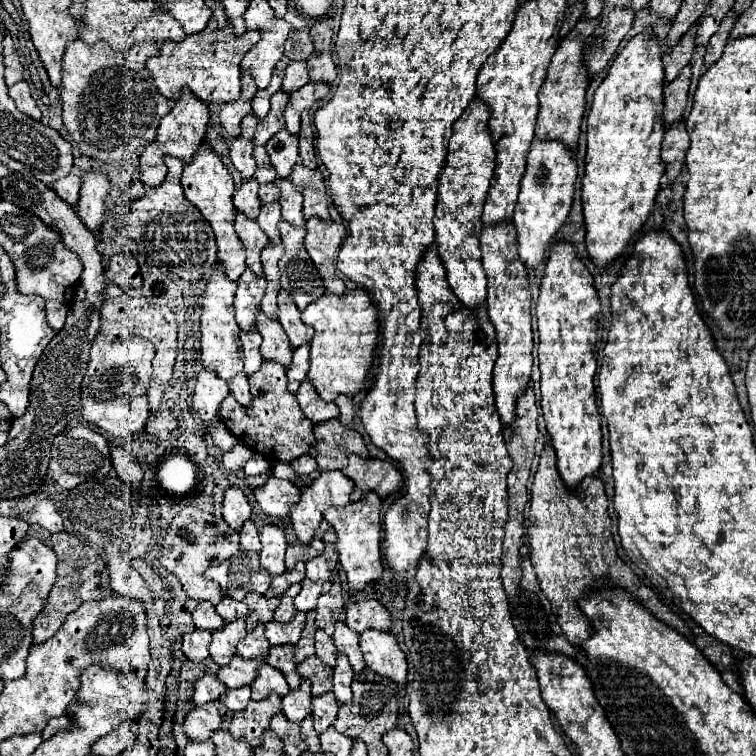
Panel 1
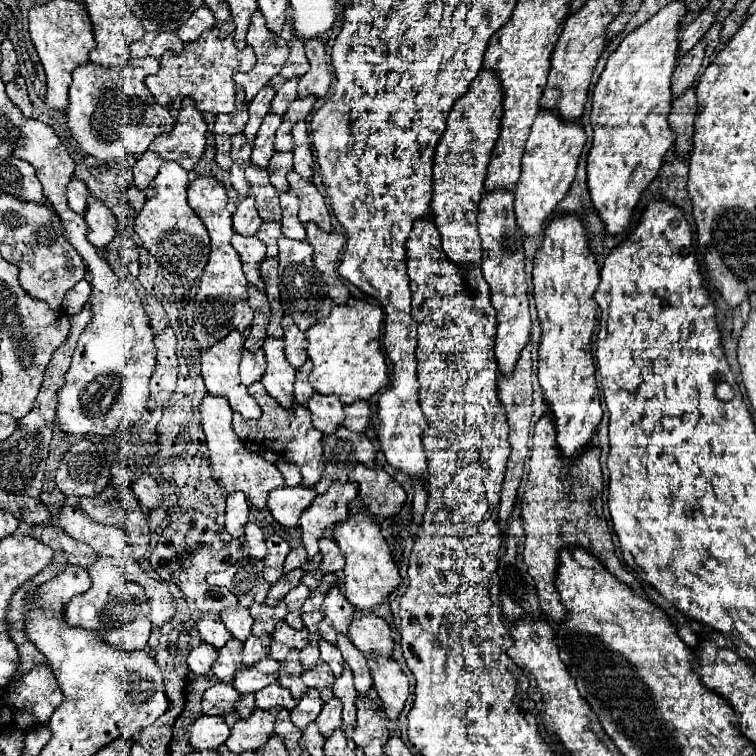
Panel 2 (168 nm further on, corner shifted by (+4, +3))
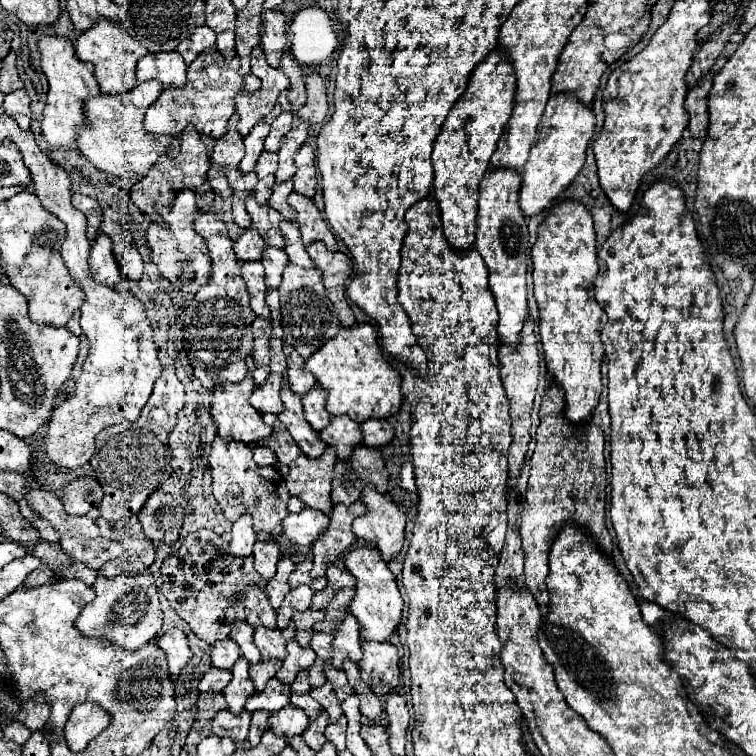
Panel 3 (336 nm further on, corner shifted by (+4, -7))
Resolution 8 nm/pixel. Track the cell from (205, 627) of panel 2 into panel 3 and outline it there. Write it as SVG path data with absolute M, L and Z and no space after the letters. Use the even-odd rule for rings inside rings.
M220 640L210 646L210 656L212 656L212 666L230 670L232 664L240 658L240 648L234 644L234 640Z

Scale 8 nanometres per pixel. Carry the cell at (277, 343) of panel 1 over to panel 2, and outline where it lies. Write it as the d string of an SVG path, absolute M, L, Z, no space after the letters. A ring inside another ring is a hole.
M266 338L262 348L266 354L266 362L268 362L268 370L262 378L262 384L268 390L268 394L284 410L290 412L296 406L296 402L294 402L296 370L292 370L292 366L284 358L284 342L276 340L276 338Z

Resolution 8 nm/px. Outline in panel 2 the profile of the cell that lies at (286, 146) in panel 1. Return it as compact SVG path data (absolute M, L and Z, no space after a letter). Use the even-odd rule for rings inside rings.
M274 152L272 162L268 164L268 174L270 174L270 184L280 190L286 192L288 190L288 182L286 182L286 174L292 170L292 152L288 154L280 154Z

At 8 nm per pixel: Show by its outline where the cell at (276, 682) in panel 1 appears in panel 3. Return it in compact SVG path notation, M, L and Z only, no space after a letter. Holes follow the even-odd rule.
M288 706L288 708L280 708L280 712L272 712L270 714L270 728L276 734L284 734L286 738L294 736L294 734L302 734L304 728L308 726L308 716L304 712L300 712L300 708L296 706Z

